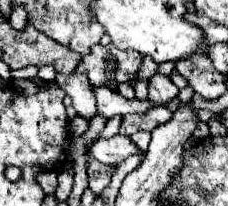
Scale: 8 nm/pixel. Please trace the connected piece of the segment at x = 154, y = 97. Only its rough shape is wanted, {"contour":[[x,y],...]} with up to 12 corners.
{"contour":[[165,75],[149,79],[149,101],[167,105],[179,89]]}

